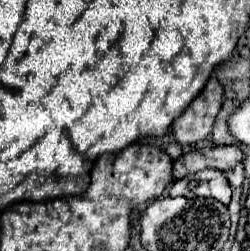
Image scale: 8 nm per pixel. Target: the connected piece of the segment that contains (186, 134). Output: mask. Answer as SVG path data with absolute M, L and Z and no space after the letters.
M210 78L202 92L188 108L172 122L172 132L180 144L196 144L212 132L212 124L222 106L224 88L216 78Z

